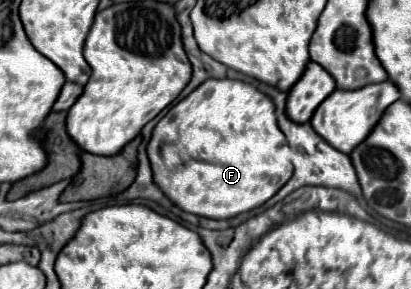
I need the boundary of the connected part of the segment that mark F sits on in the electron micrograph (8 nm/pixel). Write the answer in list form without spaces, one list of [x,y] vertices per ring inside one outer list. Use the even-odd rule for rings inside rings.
[[[208,79],[178,101],[154,127],[148,143],[148,159],[152,163],[154,181],[168,199],[188,213],[210,219],[232,219],[264,205],[292,177],[290,147],[278,127],[272,99],[252,85],[232,79]]]

